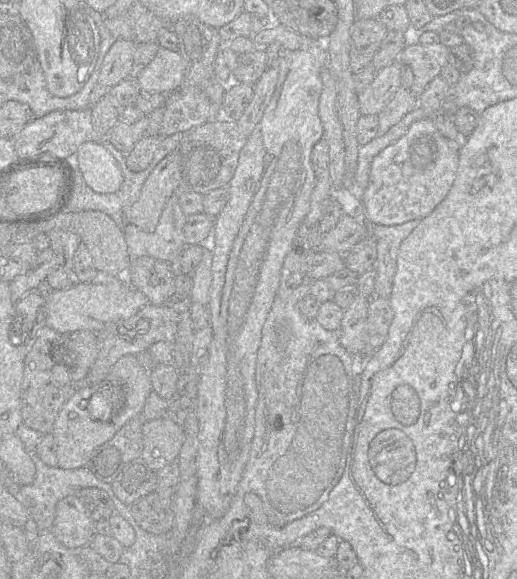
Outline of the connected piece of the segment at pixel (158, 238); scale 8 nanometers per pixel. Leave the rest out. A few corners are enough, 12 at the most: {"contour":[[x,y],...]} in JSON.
{"contour":[[177,194],[154,231],[122,228],[130,263],[150,256],[175,262],[186,246]]}

